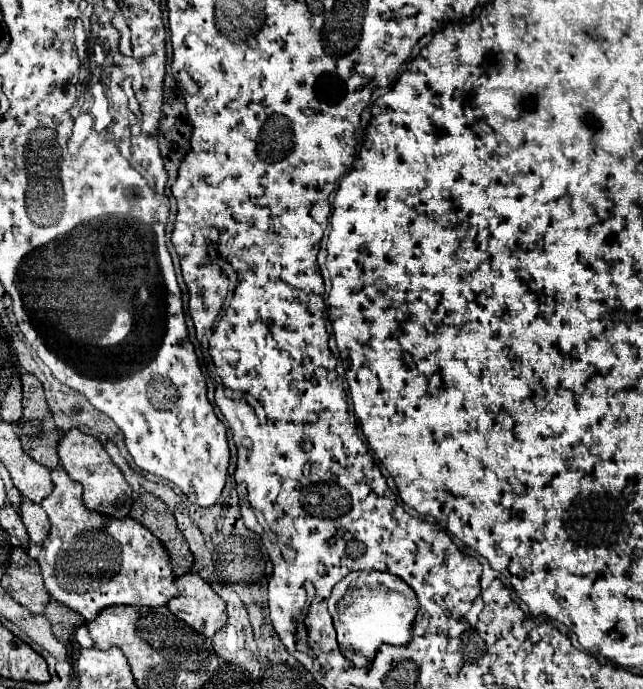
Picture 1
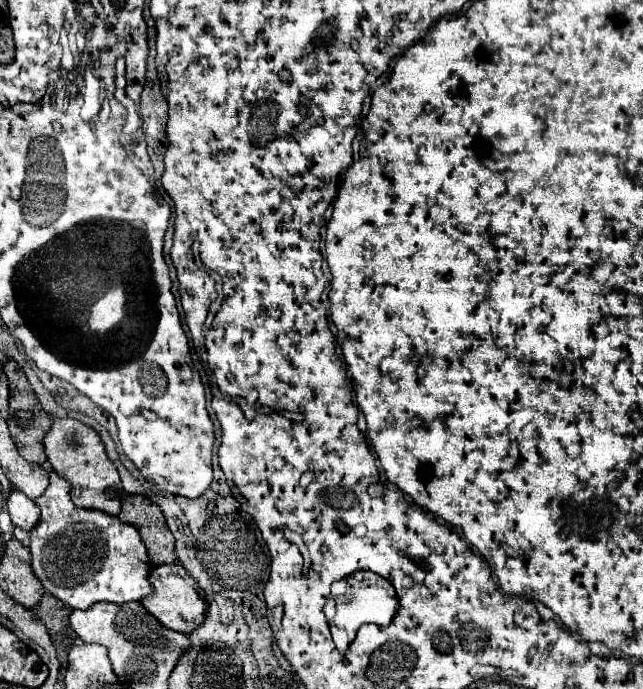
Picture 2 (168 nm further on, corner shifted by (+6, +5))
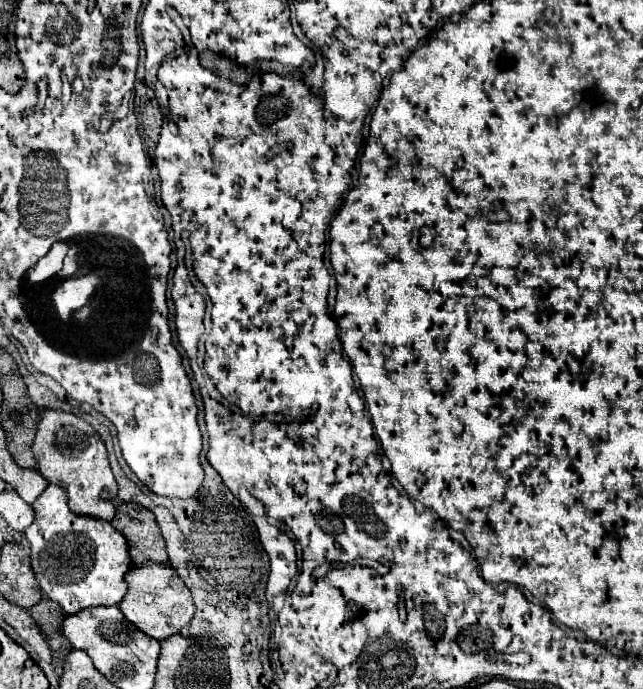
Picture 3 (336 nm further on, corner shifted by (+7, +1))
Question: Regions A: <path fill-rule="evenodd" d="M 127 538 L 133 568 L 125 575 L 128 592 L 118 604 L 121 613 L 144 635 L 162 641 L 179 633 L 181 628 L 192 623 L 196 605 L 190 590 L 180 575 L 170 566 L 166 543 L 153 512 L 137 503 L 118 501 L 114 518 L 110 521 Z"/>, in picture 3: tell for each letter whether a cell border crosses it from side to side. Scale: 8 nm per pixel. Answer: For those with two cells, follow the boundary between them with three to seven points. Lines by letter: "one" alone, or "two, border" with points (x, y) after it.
A: two, border (168, 563), (145, 561), (133, 565)

